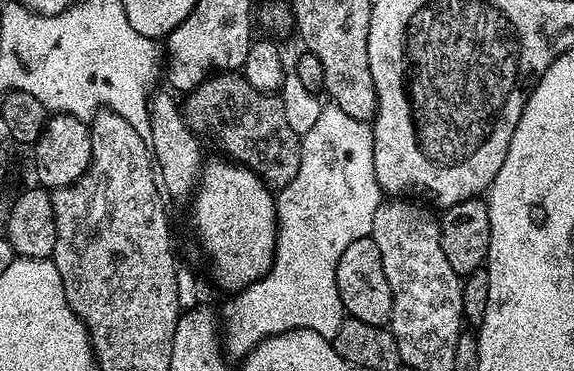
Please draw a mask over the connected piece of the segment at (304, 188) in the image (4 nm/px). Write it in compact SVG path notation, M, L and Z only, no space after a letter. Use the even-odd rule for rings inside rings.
M330 103L320 111L320 119L316 119L315 125L312 126L312 131L301 134L300 140L302 142L300 171L296 171L296 179L292 179L292 183L288 183L283 187L276 197L278 238L274 248L274 266L259 281L254 281L248 288L235 292L233 294L234 299L226 309L226 347L230 352L238 353L237 355L249 353L251 349L254 349L266 337L271 337L284 331L292 331L293 329L311 329L316 331L316 335L324 335L331 339L336 335L336 331L340 327L344 316L342 300L336 287L336 267L340 263L340 255L344 255L344 250L350 244L356 243L356 239L364 239L371 236L372 219L375 218L376 209L384 200L384 194L376 179L376 167L374 166L374 131L367 122L360 119L352 119L352 115L348 115L348 111L344 111L338 105Z

